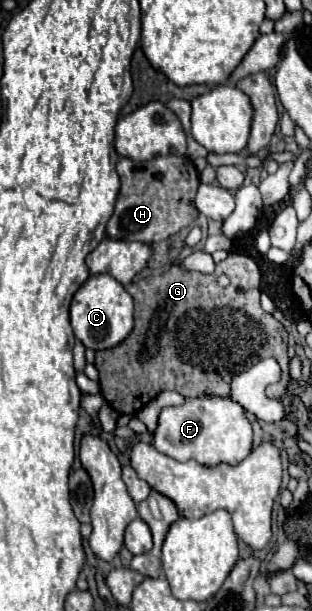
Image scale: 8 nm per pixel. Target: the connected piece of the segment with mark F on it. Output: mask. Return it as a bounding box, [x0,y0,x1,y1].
[155,398,253,466]

